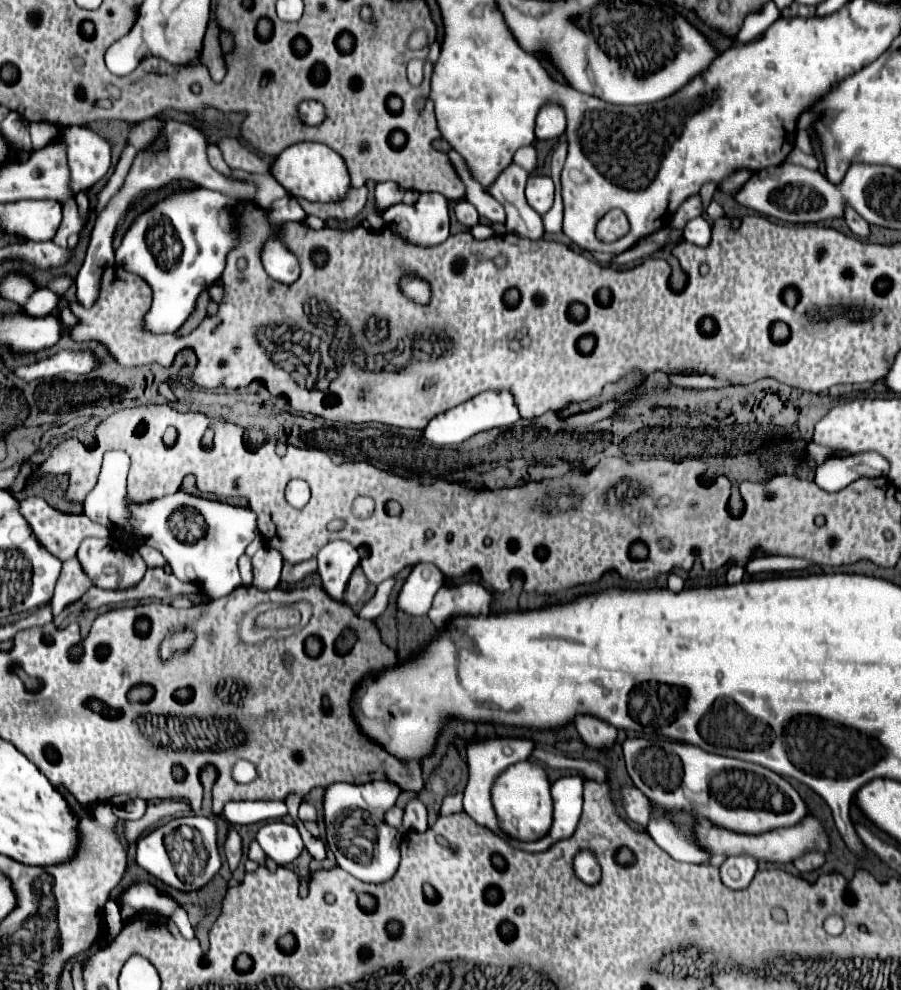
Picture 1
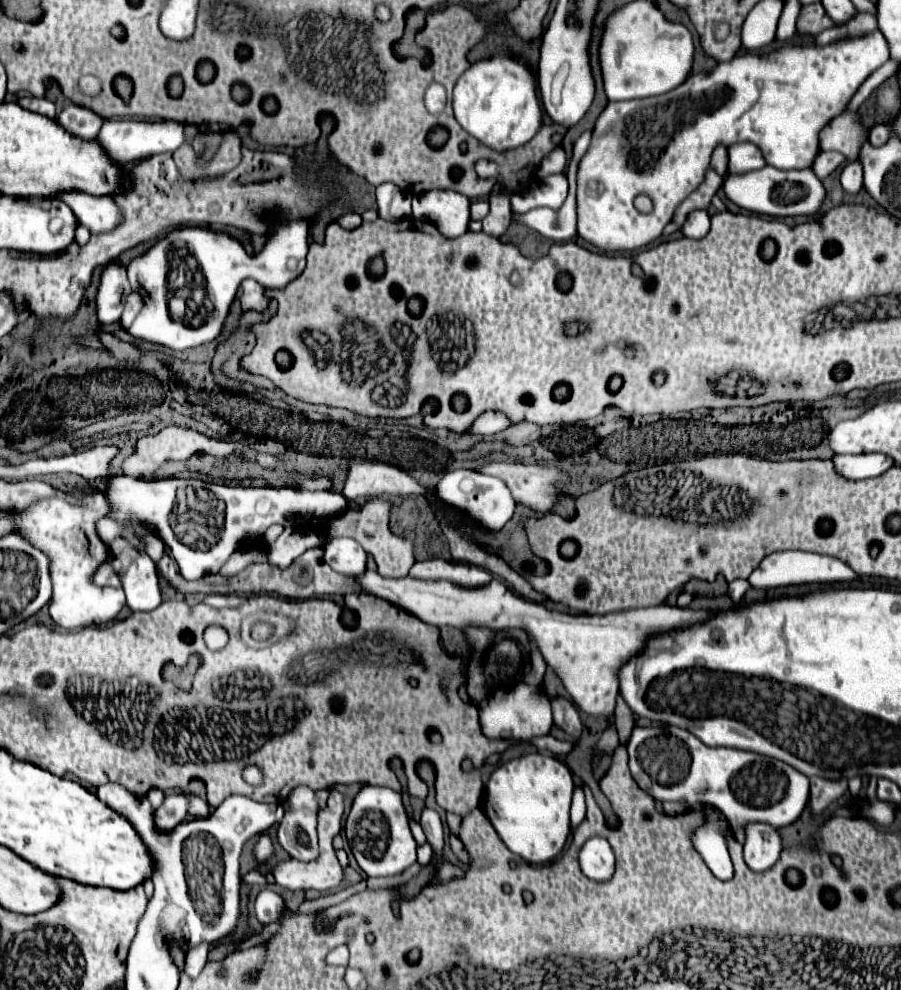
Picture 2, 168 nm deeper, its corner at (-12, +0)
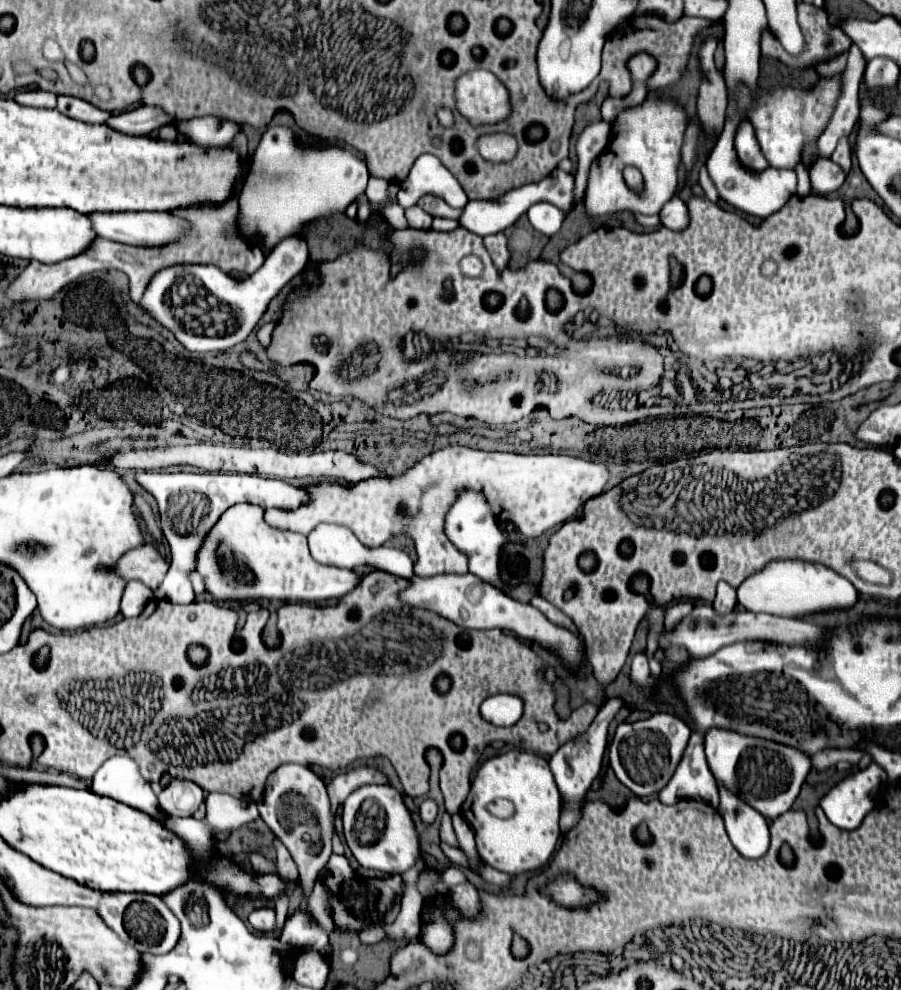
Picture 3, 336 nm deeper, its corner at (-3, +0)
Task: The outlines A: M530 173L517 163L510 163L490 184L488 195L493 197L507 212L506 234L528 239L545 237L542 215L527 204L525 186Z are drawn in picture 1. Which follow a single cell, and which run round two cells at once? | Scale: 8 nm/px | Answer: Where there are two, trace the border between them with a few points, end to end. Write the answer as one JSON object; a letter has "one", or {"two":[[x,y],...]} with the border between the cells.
{"A":"one"}

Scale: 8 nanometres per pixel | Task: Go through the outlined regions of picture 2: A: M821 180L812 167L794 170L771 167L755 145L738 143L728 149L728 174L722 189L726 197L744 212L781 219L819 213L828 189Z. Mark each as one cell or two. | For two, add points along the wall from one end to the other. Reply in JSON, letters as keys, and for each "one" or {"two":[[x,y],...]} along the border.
{"A":{"two":[[766,166],[741,174],[728,174]]}}

